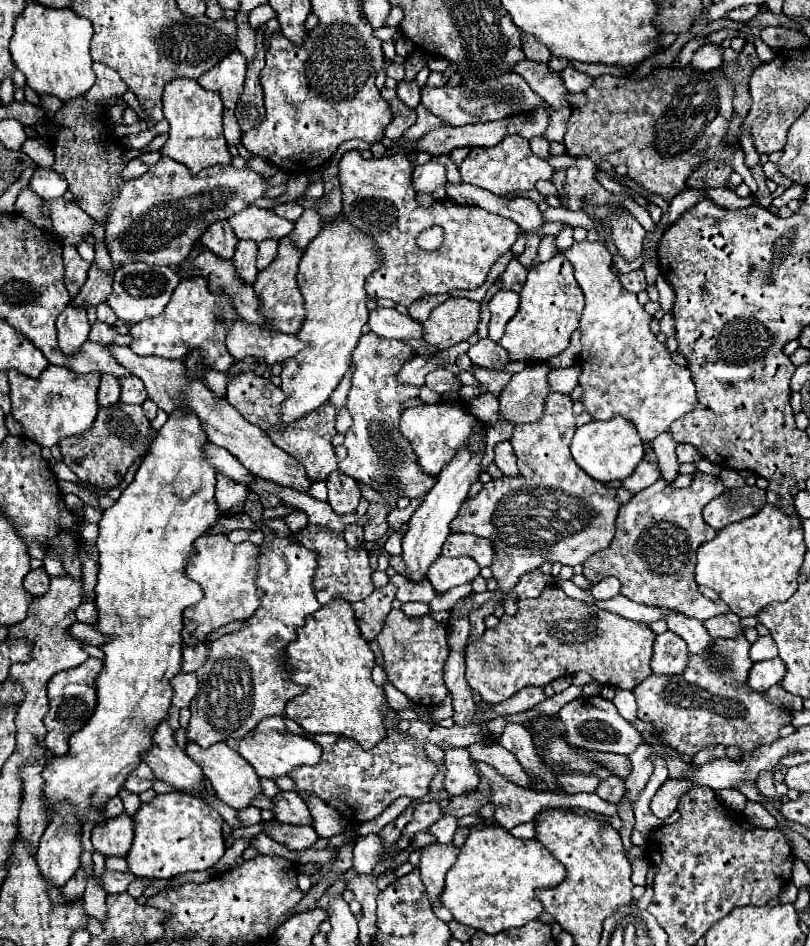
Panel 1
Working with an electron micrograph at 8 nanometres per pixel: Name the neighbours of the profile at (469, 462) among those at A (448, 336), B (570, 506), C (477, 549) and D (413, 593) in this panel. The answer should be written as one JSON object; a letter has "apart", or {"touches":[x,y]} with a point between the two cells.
{"A":"apart","B":{"touches":[456,516]},"C":{"touches":[444,542]},"D":{"touches":[413,580]}}

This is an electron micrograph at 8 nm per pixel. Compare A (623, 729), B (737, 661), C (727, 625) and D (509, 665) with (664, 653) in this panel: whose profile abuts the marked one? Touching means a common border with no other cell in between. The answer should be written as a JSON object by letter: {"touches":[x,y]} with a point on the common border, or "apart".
{"A":"apart","B":{"touches":[674,674]},"C":"apart","D":{"touches":[653,655]}}

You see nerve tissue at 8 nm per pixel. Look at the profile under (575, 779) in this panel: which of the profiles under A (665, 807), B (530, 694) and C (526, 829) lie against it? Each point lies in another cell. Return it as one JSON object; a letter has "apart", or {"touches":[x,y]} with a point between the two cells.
{"A":"apart","B":"apart","C":"apart"}

